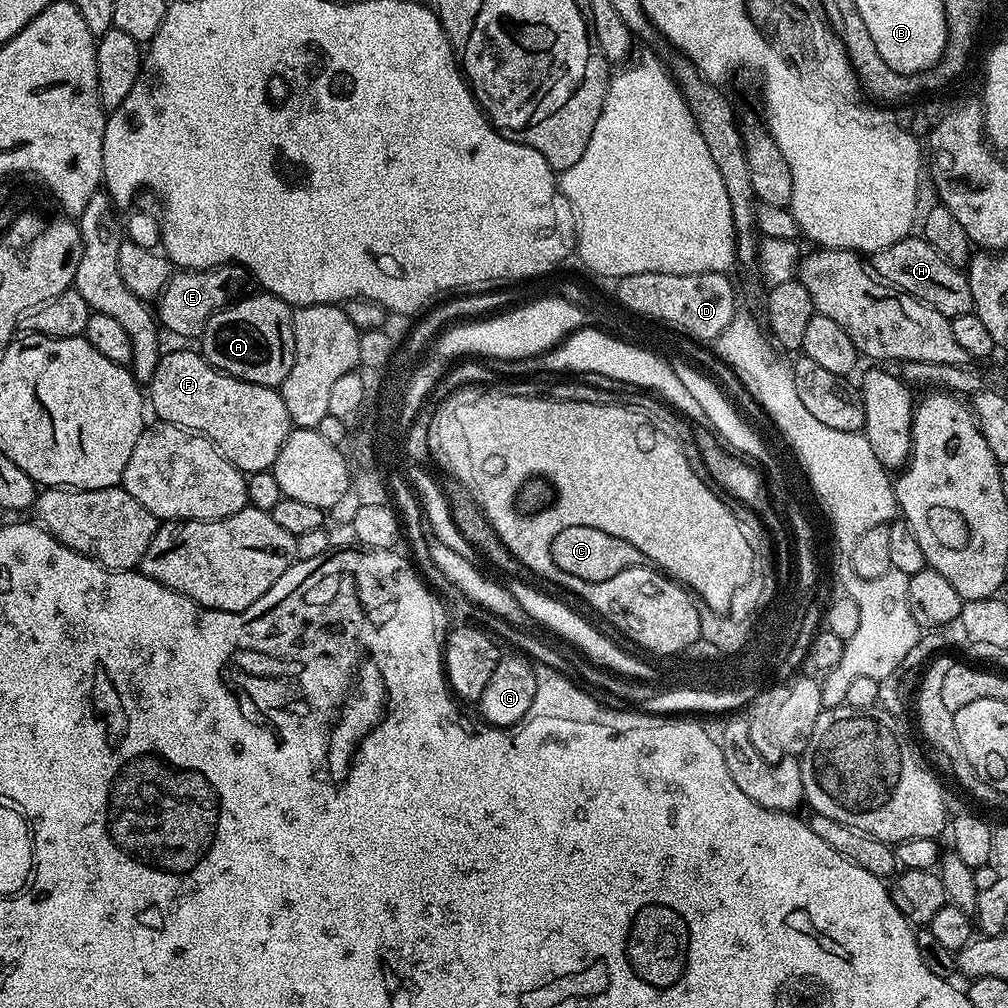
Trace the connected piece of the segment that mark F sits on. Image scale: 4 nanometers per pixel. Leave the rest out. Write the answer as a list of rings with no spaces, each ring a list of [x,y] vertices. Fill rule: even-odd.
[[[165,351],[158,362],[158,370],[154,370],[147,385],[146,396],[150,401],[151,411],[153,408],[163,423],[205,436],[239,472],[245,474],[269,471],[278,458],[278,450],[282,450],[282,442],[286,442],[288,433],[294,427],[292,419],[286,414],[286,402],[282,402],[277,389],[239,380],[237,376],[229,376],[227,372],[213,368],[199,351]]]

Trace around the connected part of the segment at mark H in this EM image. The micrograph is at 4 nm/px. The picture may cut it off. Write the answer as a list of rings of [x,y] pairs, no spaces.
[[[920,234],[903,236],[883,252],[875,253],[870,260],[870,268],[885,284],[892,284],[910,294],[915,300],[938,310],[938,314],[954,317],[972,311],[972,295],[968,285],[968,274],[963,268],[950,266],[934,246]]]

